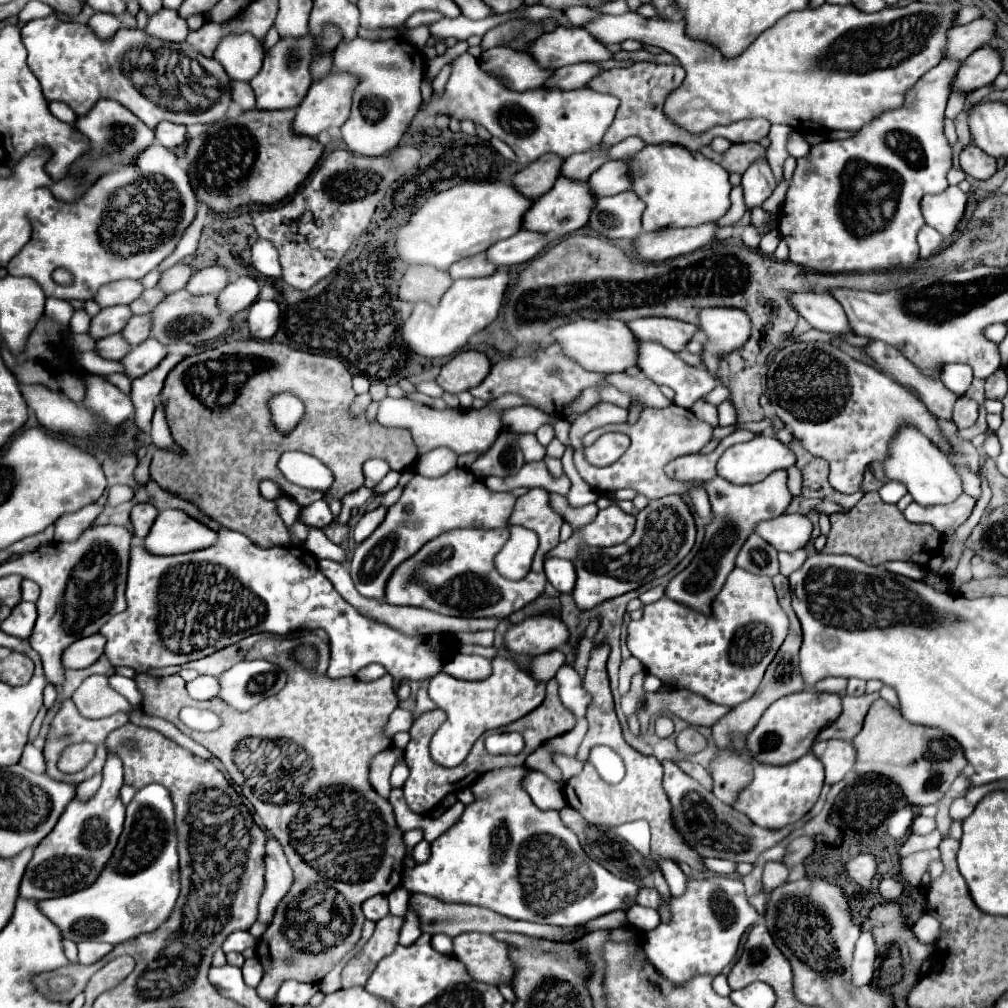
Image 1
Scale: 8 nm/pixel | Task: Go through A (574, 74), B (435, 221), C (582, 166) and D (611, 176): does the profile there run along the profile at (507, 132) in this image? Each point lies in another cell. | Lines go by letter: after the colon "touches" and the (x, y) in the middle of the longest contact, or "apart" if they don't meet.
A: touches (563, 89)
B: apart
C: touches (583, 151)
D: apart

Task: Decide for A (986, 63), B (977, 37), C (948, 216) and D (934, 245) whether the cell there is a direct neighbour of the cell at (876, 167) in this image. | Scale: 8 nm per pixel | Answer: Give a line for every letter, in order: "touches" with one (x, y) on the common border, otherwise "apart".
A: touches (953, 78)
B: touches (953, 58)
C: touches (921, 200)
D: touches (918, 243)

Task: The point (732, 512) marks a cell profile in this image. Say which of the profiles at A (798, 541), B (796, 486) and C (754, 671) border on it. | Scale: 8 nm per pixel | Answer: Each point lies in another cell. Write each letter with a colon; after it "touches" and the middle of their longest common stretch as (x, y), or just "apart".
A: touches (766, 519)
B: touches (787, 485)
C: touches (711, 602)

